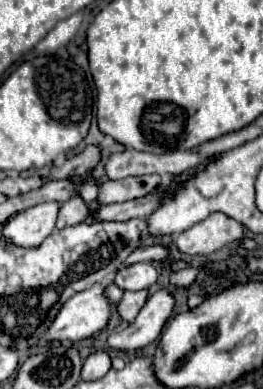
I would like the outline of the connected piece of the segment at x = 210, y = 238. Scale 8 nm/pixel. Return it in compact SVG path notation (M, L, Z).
M213 213L205 221L189 227L187 231L179 233L177 247L181 253L197 255L197 253L213 253L223 245L243 239L243 225L231 219L225 213Z

